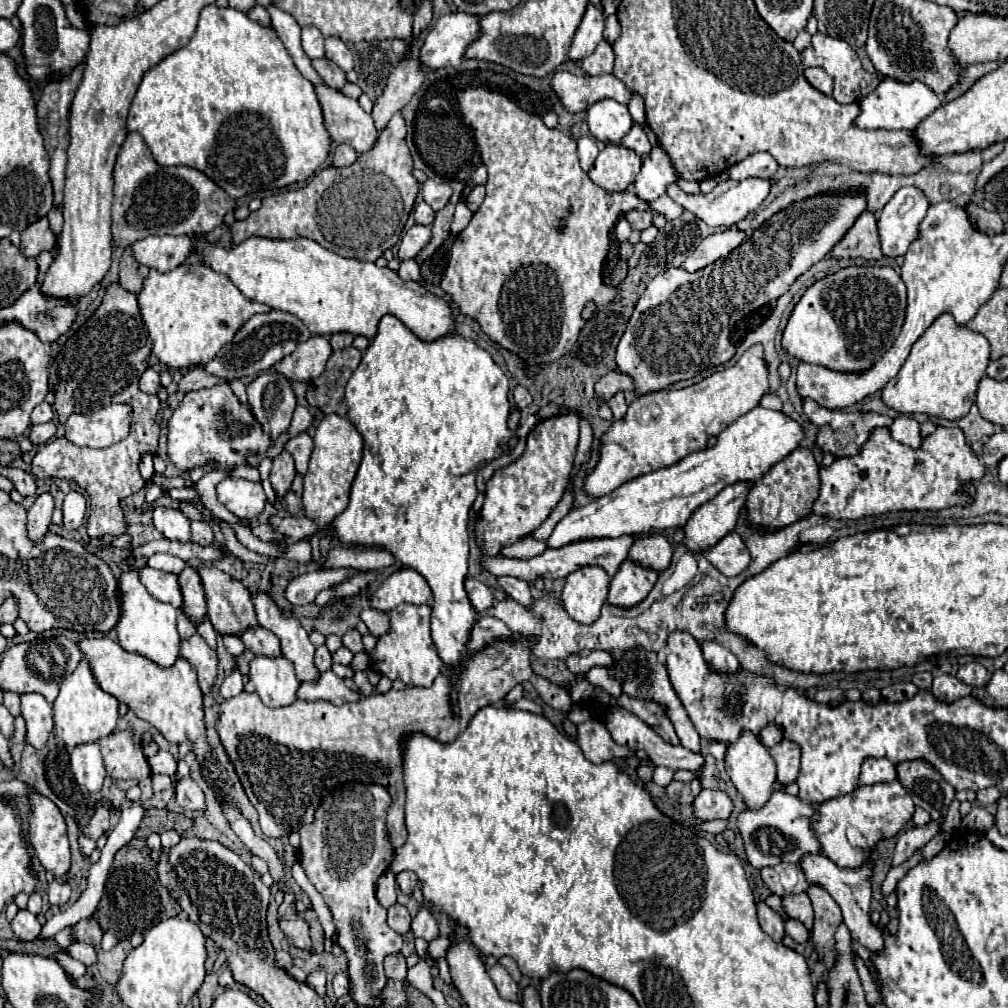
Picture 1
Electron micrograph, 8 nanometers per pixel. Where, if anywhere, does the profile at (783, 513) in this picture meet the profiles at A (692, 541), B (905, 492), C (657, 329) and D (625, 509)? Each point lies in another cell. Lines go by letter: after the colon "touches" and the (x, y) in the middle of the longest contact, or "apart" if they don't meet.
A: touches (747, 494)
B: touches (819, 488)
C: apart
D: touches (776, 463)

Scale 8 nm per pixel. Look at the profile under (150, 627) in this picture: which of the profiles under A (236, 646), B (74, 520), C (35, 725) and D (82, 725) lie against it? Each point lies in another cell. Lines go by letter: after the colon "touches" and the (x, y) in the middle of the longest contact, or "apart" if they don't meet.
A: apart
B: apart
C: apart
D: apart

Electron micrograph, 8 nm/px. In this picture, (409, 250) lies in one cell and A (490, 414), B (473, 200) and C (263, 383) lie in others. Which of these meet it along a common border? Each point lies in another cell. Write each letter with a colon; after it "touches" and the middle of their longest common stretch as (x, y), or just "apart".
A: apart
B: apart
C: apart

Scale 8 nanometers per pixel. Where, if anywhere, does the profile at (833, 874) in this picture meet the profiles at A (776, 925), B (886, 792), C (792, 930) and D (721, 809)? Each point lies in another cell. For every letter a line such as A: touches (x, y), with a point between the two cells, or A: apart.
A: apart
B: touches (837, 864)
C: apart
D: apart

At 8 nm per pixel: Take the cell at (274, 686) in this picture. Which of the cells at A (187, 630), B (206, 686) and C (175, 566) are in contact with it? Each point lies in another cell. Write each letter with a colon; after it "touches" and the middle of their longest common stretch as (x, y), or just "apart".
A: apart
B: apart
C: apart

